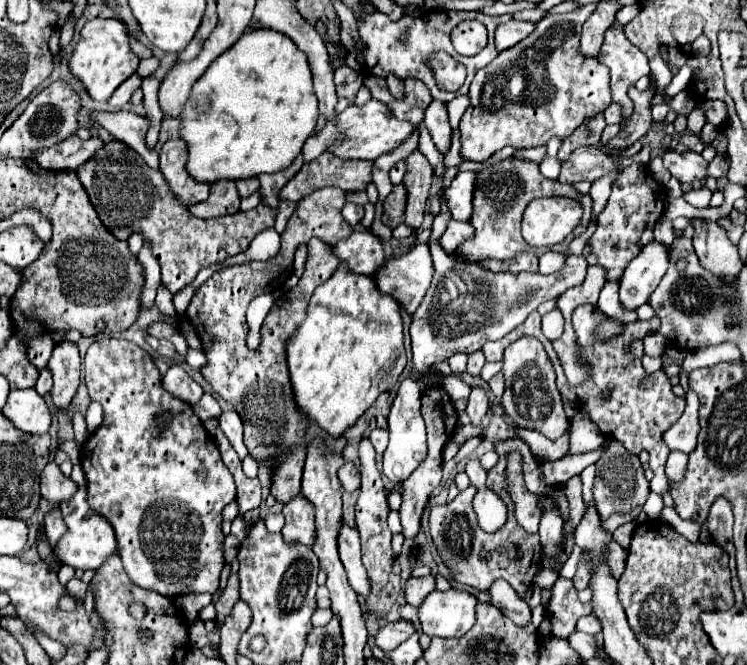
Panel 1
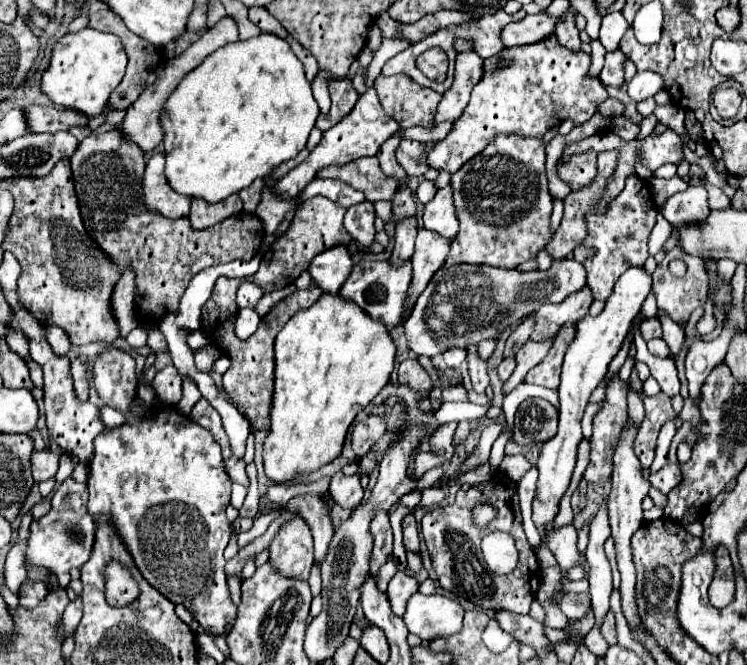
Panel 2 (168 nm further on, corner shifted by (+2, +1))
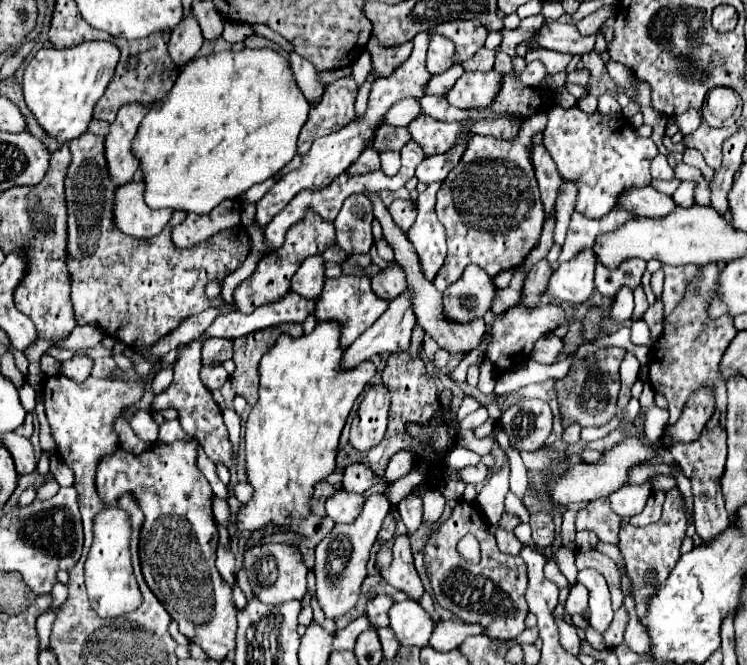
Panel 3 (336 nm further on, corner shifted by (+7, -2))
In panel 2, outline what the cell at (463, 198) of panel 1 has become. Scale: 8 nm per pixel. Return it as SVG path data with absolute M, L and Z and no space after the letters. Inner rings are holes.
M451 184L441 188L437 192L437 196L425 206L423 224L425 224L425 228L439 232L441 236L455 238L455 234L459 230L459 220L457 220L457 214L455 214Z

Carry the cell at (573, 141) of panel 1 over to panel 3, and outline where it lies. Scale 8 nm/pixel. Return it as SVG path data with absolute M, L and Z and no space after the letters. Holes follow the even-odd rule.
M564 181L564 197L556 201L556 227L554 227L554 243L562 245L566 239L566 229L570 223L570 215L576 203L576 185L572 181Z

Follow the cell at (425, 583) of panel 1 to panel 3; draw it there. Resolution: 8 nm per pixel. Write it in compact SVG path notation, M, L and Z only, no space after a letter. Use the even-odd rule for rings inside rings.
M374 595L366 603L366 617L370 621L370 629L388 627L388 609L392 607L392 601L388 595Z

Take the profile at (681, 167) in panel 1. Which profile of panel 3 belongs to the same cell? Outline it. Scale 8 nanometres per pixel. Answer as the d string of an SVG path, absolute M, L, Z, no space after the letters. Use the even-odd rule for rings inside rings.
M558 105L548 111L542 145L558 165L560 175L578 185L576 211L588 217L602 217L608 213L624 187L650 185L650 161L658 155L656 143L650 137L636 135L622 117L602 115L600 111L584 113L578 107L562 109Z

